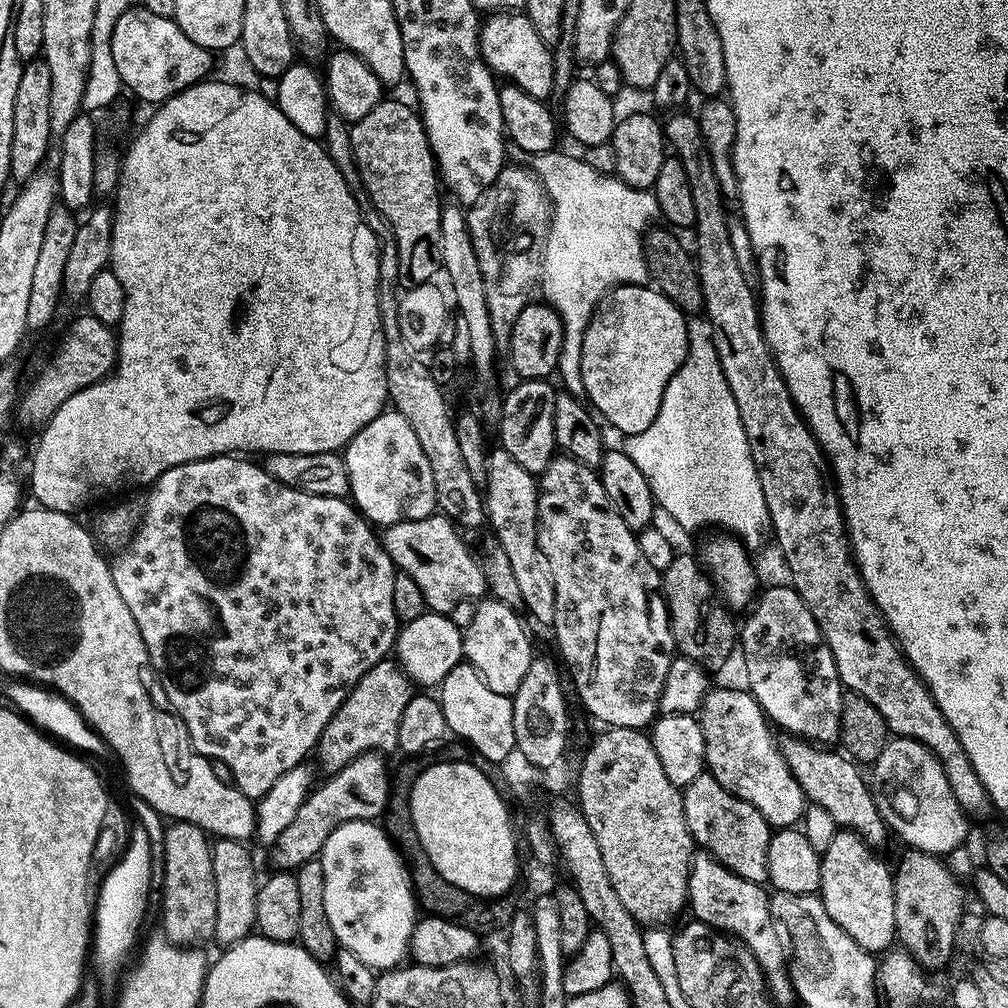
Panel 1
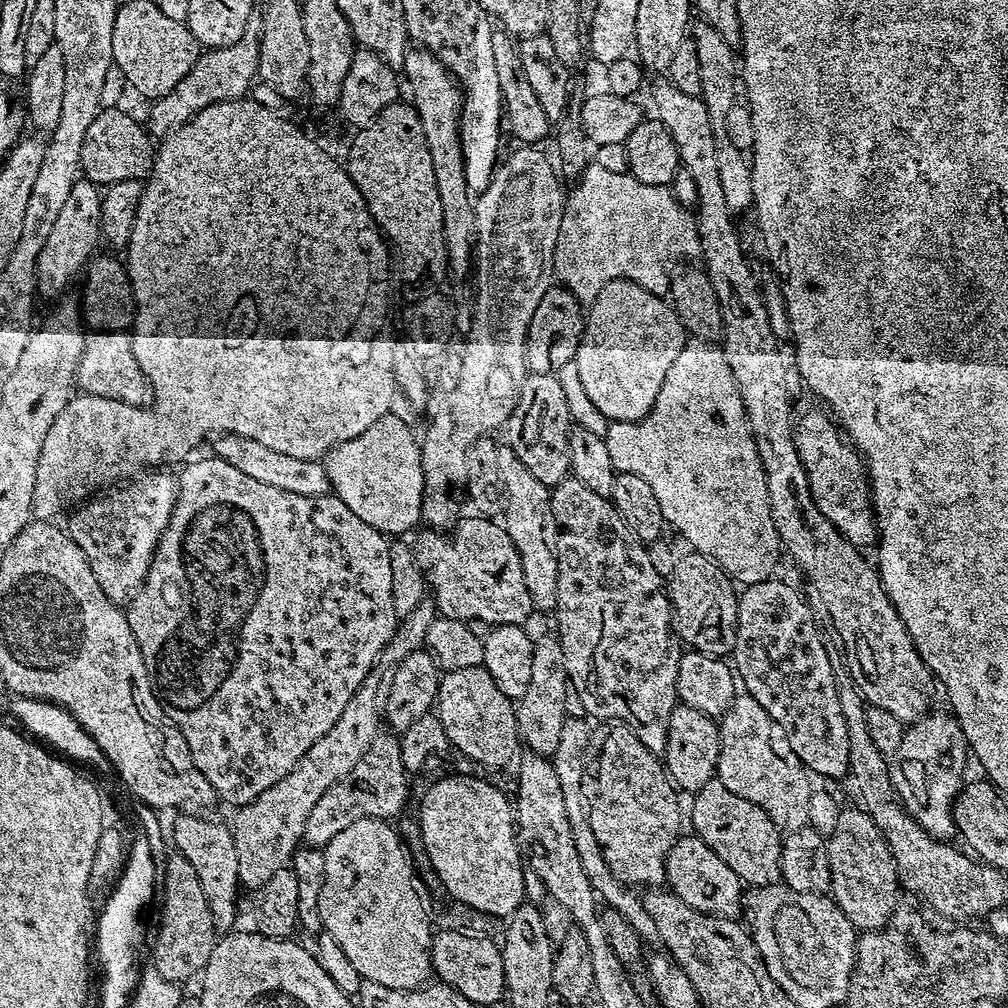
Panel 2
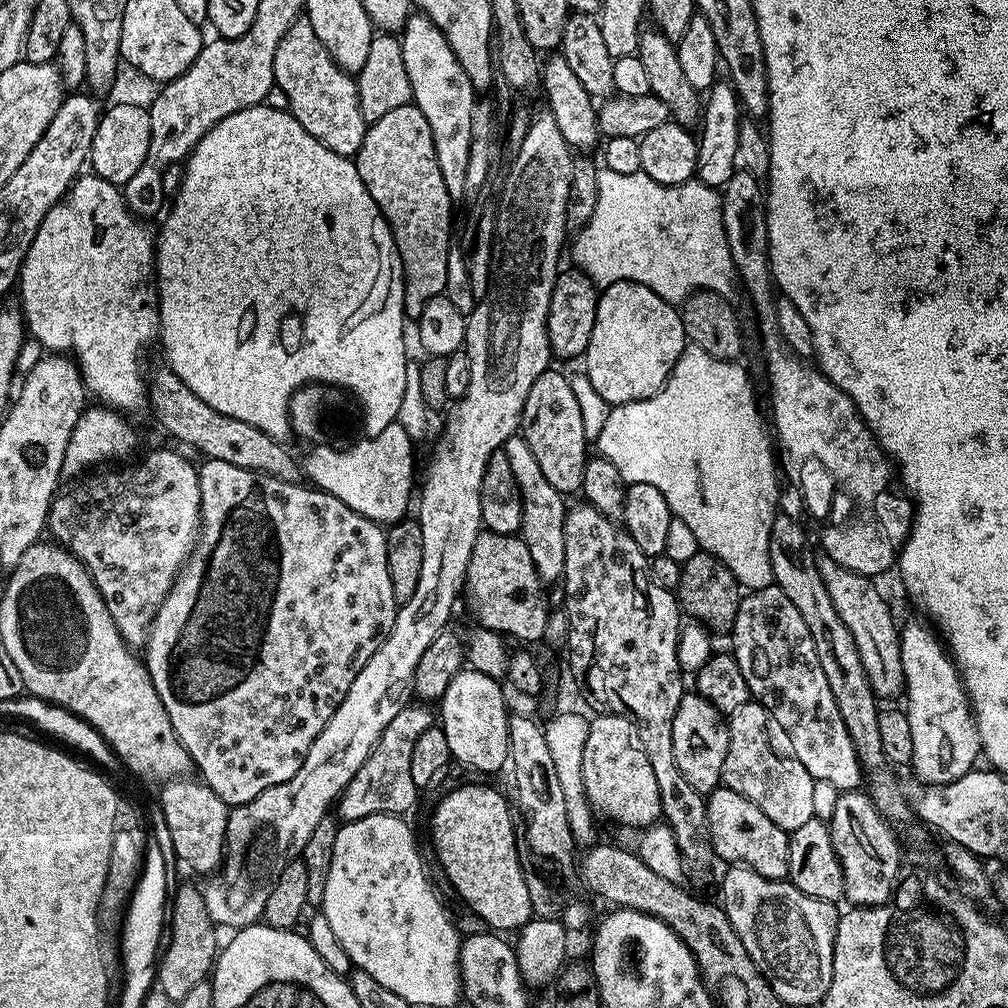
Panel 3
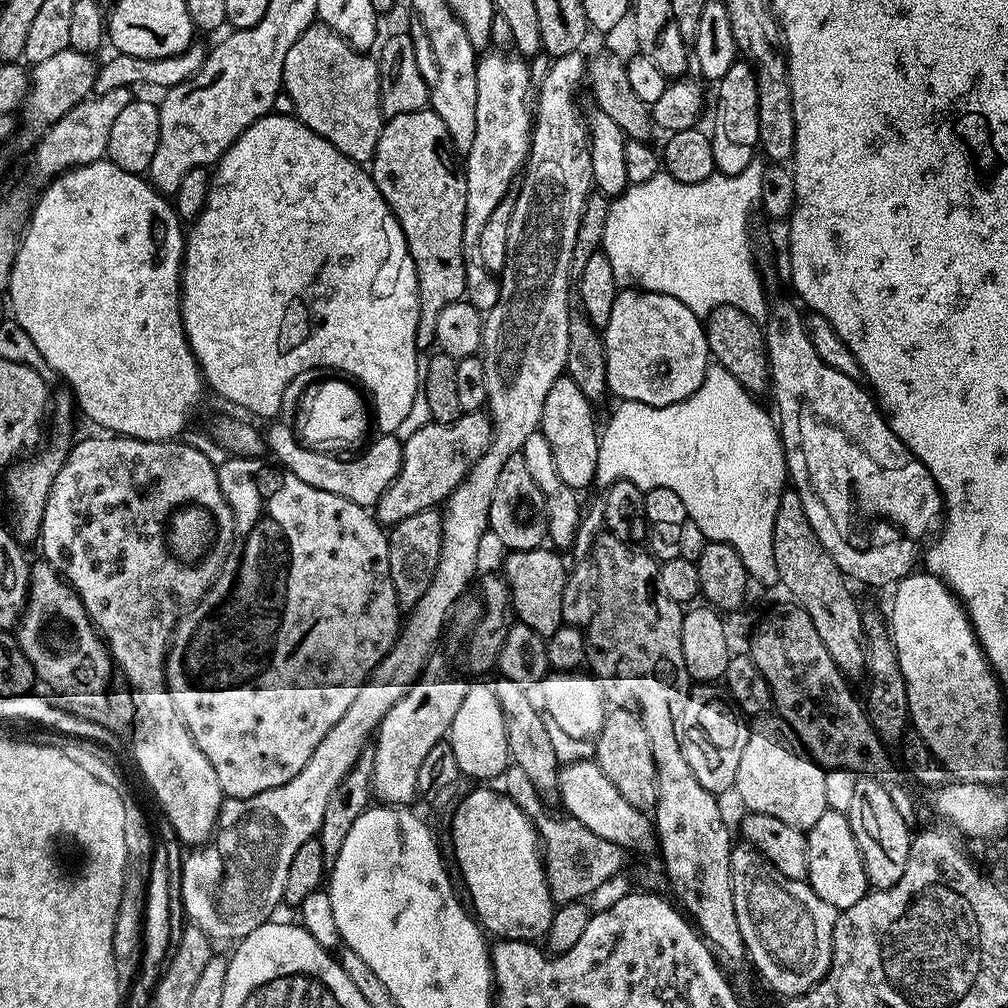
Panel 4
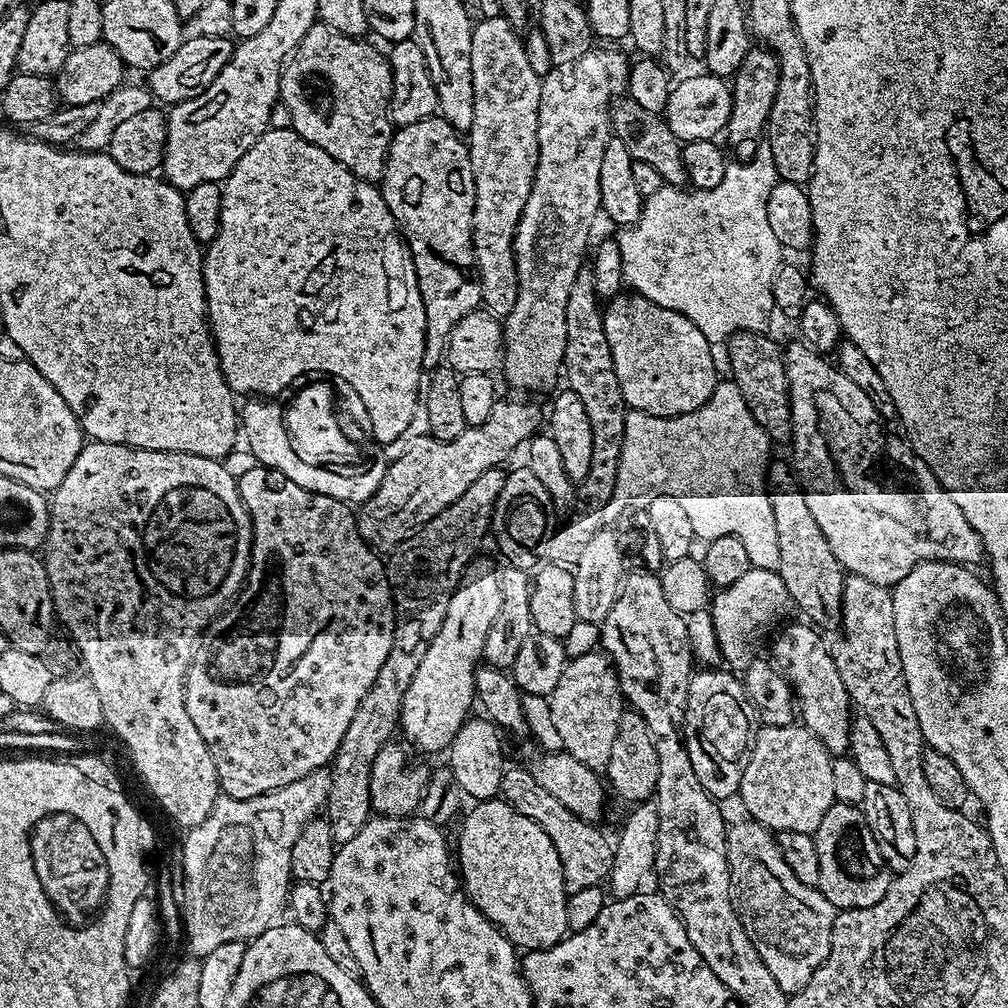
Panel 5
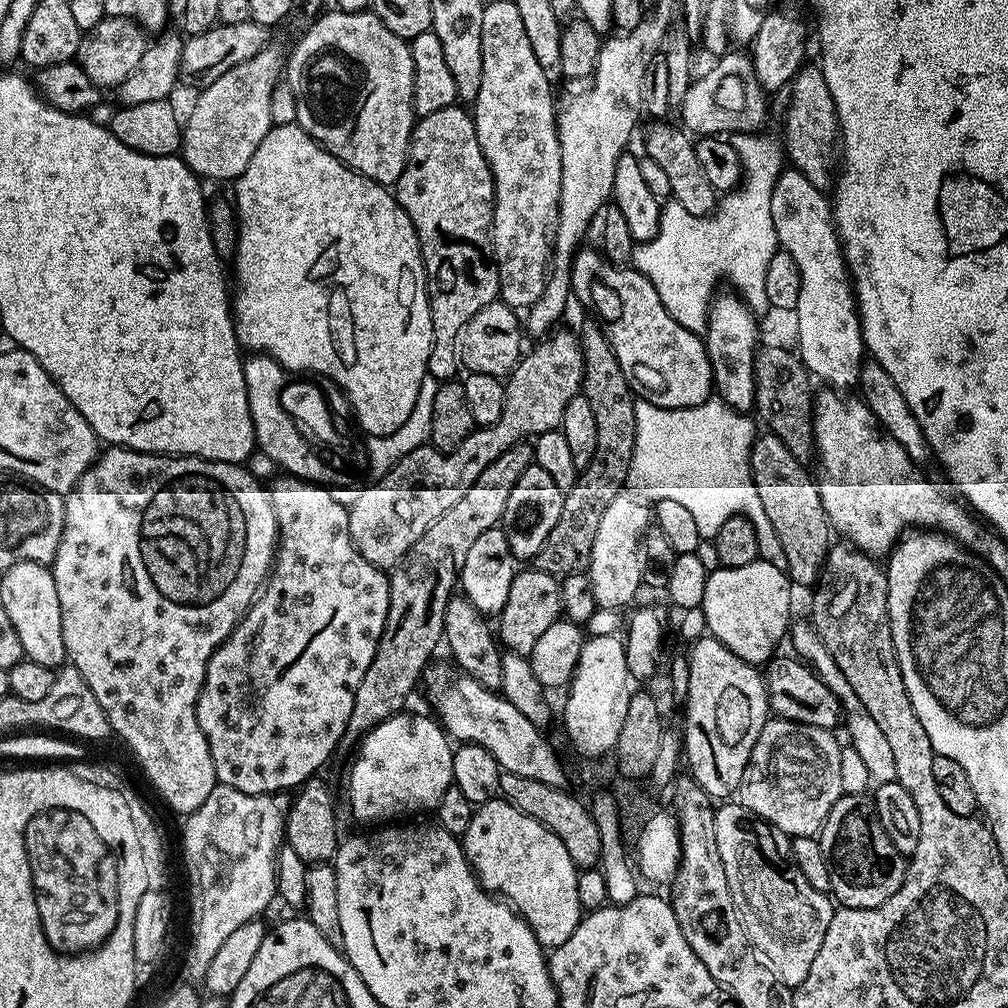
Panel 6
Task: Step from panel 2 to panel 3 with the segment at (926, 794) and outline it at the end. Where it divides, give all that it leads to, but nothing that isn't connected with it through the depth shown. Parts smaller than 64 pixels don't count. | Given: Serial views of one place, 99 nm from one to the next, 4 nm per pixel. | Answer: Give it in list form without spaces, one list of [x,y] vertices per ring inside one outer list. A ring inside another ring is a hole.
[[[924,624],[903,625],[900,628],[900,645],[908,696],[906,711],[910,736],[914,738],[910,768],[916,771],[913,772],[915,779],[921,784],[938,786],[973,771],[977,767],[976,756],[978,760],[982,749],[980,736],[976,733],[976,718],[972,715],[960,673],[941,637],[929,628]]]

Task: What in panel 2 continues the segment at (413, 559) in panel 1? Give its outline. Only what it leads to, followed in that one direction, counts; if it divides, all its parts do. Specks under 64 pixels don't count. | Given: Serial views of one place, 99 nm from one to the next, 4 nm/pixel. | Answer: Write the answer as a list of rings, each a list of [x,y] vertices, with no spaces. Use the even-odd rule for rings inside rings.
[[[471,515],[465,520],[457,519],[456,529],[449,536],[444,530],[432,526],[424,526],[411,533],[414,562],[422,570],[434,607],[445,620],[485,620],[488,626],[523,625],[524,619],[533,615],[534,609],[526,590],[518,550],[514,542],[510,542],[503,523],[496,521],[495,524],[492,518]]]

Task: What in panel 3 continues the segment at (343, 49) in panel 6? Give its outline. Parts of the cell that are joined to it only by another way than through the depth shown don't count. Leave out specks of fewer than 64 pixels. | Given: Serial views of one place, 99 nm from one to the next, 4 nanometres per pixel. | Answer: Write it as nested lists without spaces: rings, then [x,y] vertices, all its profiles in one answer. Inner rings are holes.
[[[298,18],[278,42],[278,50],[274,50],[274,84],[289,98],[288,111],[311,136],[340,156],[352,158],[362,146],[366,129],[356,80],[345,69],[334,67],[333,61],[327,55],[320,56],[320,52],[322,45],[316,31],[306,18]],[[331,68],[332,88],[324,84],[324,75]]]

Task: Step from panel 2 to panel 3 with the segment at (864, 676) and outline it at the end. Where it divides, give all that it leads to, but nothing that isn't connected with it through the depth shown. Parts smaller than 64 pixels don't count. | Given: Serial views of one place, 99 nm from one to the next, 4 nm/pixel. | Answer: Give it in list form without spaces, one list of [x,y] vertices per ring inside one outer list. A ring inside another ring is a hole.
[[[824,558],[818,564],[820,577],[842,618],[846,622],[846,630],[854,638],[862,664],[866,670],[866,678],[870,682],[877,697],[896,696],[905,691],[904,666],[902,664],[902,646],[900,645],[900,628],[892,617],[892,608],[888,600],[876,589],[875,579],[852,572],[832,558]]]

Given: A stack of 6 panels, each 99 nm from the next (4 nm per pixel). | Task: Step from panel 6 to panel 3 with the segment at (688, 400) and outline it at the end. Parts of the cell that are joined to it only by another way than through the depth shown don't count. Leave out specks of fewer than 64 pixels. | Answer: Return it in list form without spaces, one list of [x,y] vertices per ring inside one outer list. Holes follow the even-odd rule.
[[[629,280],[614,282],[599,293],[594,330],[590,330],[588,349],[582,357],[583,371],[590,378],[590,386],[598,390],[600,397],[610,406],[648,400],[662,391],[685,347],[684,323],[680,312],[673,305],[641,284]]]

